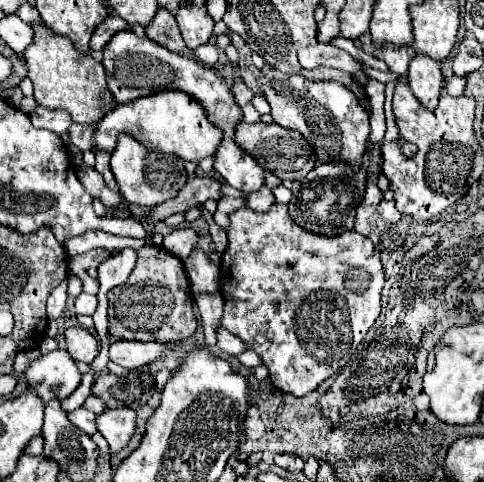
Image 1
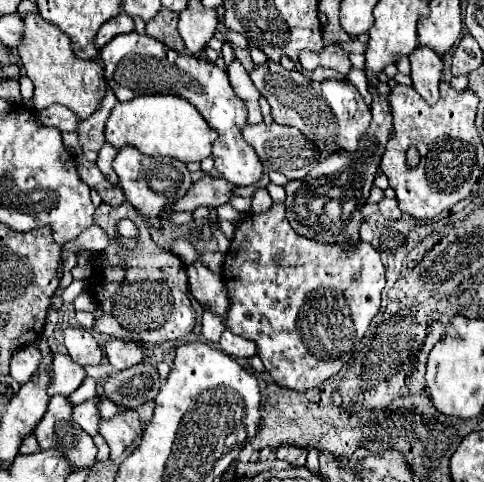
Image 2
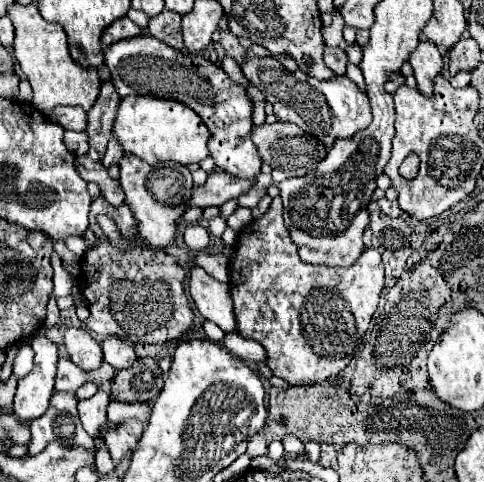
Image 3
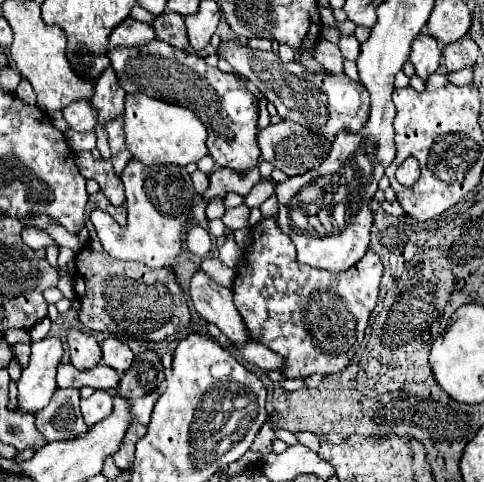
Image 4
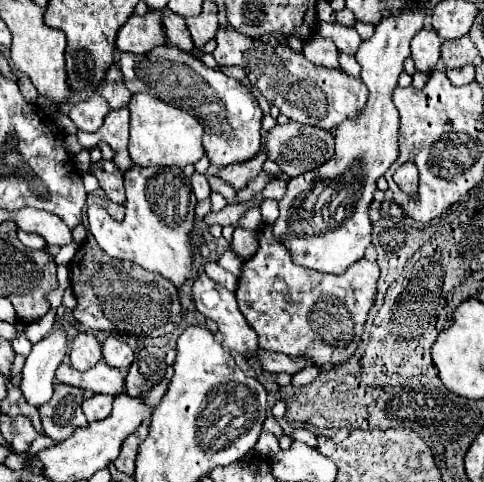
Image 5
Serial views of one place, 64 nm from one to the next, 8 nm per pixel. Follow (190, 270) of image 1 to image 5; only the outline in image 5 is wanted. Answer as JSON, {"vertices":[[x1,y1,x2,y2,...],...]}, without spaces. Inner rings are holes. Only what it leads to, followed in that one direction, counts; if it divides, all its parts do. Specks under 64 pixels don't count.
{"vertices":[[200,274,194,284,192,284,192,296,194,296,194,304,196,304,196,310,208,318,208,320,214,320,218,324,218,330,222,332,222,338,224,338,224,344,238,352,240,356,244,358,252,358,256,348,258,348,258,340,256,340,256,332,252,332,252,328,248,326,248,322,244,320,242,312,238,310,238,304,236,304,236,298,230,290,226,290,224,286,216,284,214,280,210,280,206,274]]}

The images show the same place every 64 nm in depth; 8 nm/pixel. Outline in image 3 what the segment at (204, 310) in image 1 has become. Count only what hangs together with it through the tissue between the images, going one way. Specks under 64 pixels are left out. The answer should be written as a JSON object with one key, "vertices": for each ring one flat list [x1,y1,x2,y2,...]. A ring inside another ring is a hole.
{"vertices":[[206,320,203,325,204,332,207,338,213,342,220,342,224,338,224,330,217,326,215,323]]}

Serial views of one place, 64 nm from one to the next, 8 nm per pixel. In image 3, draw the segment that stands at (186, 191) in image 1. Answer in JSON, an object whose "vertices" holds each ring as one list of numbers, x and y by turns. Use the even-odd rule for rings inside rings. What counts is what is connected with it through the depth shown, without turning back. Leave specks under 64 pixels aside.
{"vertices":[[214,172,208,176,206,184,196,186,192,190,190,200,186,202,190,208,206,208,206,206,222,206,224,202,238,198,242,192,248,192,248,188,254,184,254,180,232,180,226,172]]}

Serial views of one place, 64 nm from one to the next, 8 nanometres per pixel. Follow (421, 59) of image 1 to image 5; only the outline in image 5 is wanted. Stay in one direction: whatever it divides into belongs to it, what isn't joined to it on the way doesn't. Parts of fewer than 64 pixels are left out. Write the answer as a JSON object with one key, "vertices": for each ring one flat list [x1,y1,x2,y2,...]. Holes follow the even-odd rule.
{"vertices":[[420,30,412,40,412,60,416,64,418,72,430,74,436,68,436,62,440,58,440,44,442,40,432,30]]}

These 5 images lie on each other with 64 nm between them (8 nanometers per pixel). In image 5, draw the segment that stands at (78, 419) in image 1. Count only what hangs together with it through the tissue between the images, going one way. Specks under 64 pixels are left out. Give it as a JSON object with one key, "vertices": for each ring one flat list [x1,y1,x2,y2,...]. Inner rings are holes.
{"vertices":[[94,394,92,398,84,400,82,410,88,418,88,422,96,422,96,420,104,420,106,416,110,416,112,412,112,396,108,394]]}

